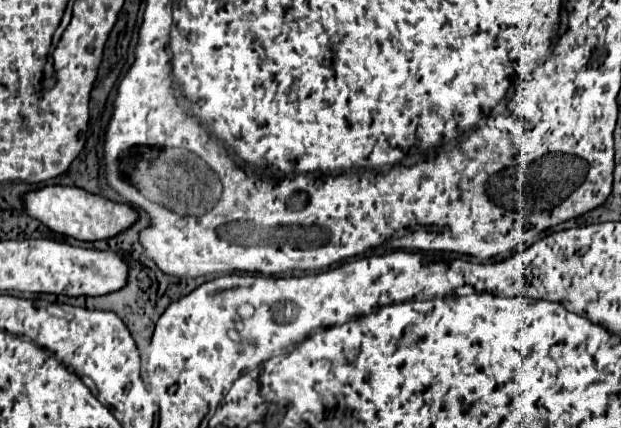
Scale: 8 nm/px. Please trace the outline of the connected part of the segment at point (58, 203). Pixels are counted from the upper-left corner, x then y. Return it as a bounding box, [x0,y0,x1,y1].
[25,185,139,241]

